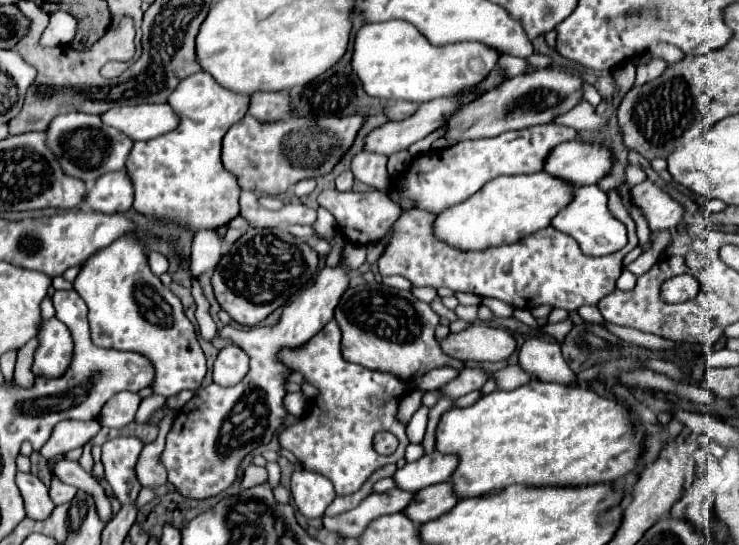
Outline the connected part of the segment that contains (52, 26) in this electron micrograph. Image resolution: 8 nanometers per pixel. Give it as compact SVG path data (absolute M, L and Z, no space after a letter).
M67 12L51 14L51 22L39 38L41 46L63 46L75 36L75 18Z

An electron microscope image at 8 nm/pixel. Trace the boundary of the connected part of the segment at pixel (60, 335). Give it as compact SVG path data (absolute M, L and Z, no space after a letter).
M55 316L41 320L37 332L39 346L33 356L33 374L43 378L59 378L73 360L73 336L69 328Z

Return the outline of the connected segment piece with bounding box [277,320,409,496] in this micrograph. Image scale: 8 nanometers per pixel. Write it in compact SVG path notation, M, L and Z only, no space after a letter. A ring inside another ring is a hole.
M335 320L327 322L327 326L309 342L297 348L279 350L279 360L289 370L301 372L303 378L319 390L309 412L277 434L281 448L293 452L297 460L303 462L303 468L321 472L333 482L337 494L345 496L359 490L359 486L377 468L403 458L409 444L405 434L407 424L397 418L397 412L407 384L395 374L345 362L341 356L341 330ZM377 432L391 432L399 438L399 448L391 456L381 456L375 452L373 436Z

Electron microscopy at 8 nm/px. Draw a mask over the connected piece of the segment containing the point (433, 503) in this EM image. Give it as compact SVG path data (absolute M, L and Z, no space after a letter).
M443 482L415 492L411 504L403 510L403 514L415 524L425 524L449 512L455 504L457 498L455 492L451 490L451 482Z

